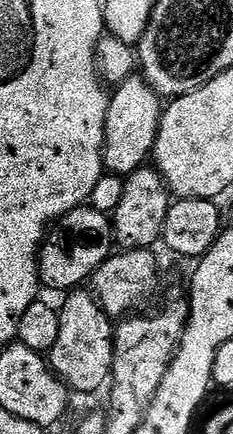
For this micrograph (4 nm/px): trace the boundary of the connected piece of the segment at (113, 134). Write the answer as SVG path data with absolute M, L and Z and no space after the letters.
M131 76L111 91L104 133L104 169L107 173L127 176L149 161L156 148L161 113L161 95L142 76Z

